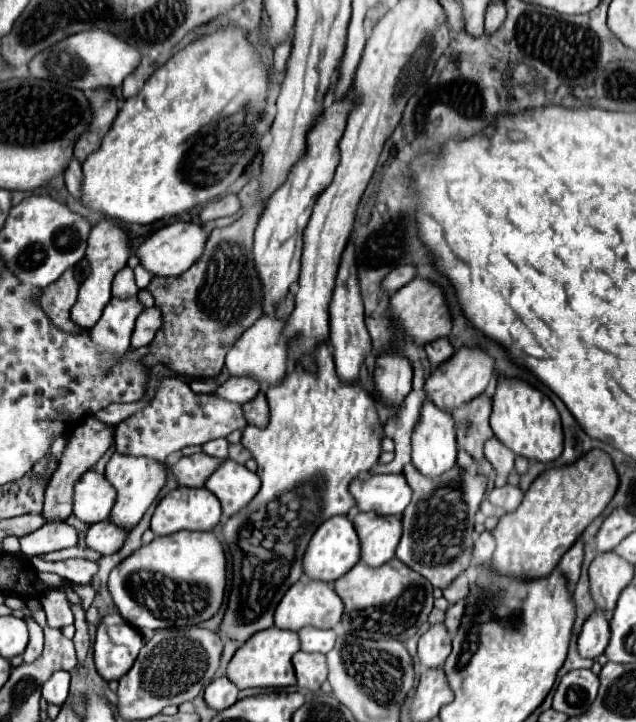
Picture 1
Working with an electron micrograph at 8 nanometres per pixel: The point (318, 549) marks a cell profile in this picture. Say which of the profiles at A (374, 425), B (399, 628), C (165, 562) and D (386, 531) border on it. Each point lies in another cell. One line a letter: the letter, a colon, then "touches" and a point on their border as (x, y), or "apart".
A: touches (312, 536)
B: touches (348, 571)
C: apart
D: touches (358, 539)

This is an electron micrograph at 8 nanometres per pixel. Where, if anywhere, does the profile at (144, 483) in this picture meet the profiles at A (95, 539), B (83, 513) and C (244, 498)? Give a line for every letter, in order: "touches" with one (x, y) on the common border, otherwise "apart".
A: touches (117, 526)
B: touches (113, 492)
C: apart

